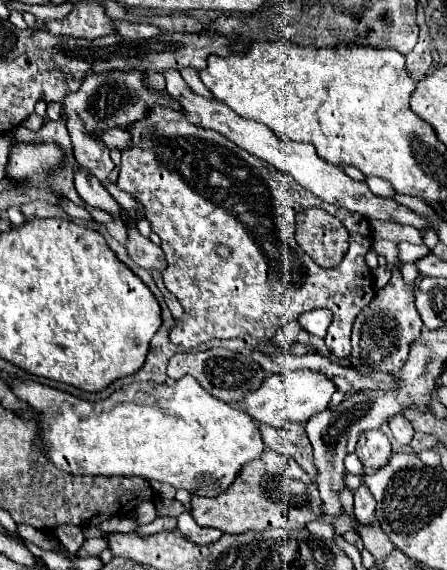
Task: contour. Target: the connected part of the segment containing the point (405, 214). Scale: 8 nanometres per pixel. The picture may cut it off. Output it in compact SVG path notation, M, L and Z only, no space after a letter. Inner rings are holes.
M168 70L164 72L166 76L166 90L172 94L172 98L190 114L198 114L200 116L200 126L202 128L208 128L208 130L214 130L214 132L220 132L222 136L226 136L228 140L232 140L236 146L240 146L242 150L258 156L260 160L264 160L266 164L278 168L278 170L284 170L288 174L294 176L294 180L310 190L312 194L316 194L320 200L328 202L328 204L334 204L338 208L348 208L352 212L358 212L362 214L364 218L368 220L394 220L394 222L400 222L400 224L410 224L418 230L426 230L430 228L428 222L412 212L410 208L398 204L396 200L390 200L390 198L380 198L376 194L372 194L366 186L366 182L354 182L340 166L334 166L334 164L328 164L324 160L320 160L316 156L316 150L312 148L312 144L304 144L304 142L290 142L290 140L276 140L276 136L272 136L272 132L268 132L268 128L264 128L264 124L256 124L252 120L244 120L242 116L238 116L232 108L228 108L226 104L220 104L216 100L210 100L210 98L204 98L204 96L198 96L194 94L188 84L184 82L184 78L180 76L180 72L176 70Z

